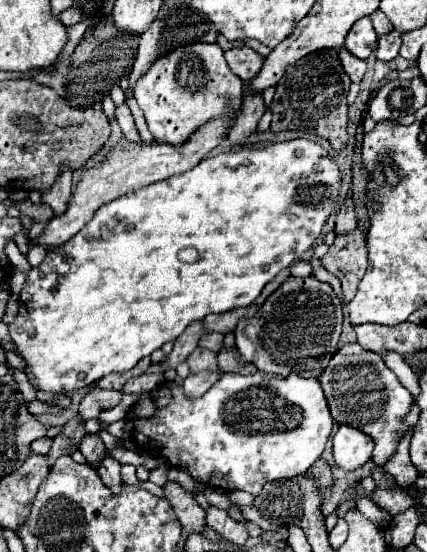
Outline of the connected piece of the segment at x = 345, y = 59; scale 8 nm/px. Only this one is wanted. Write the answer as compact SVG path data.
M340 48L338 56L340 56L342 66L344 66L346 74L350 76L350 80L352 82L360 82L362 76L364 76L364 72L366 72L366 62L360 60L360 58L356 58L356 56L352 56L346 48Z

